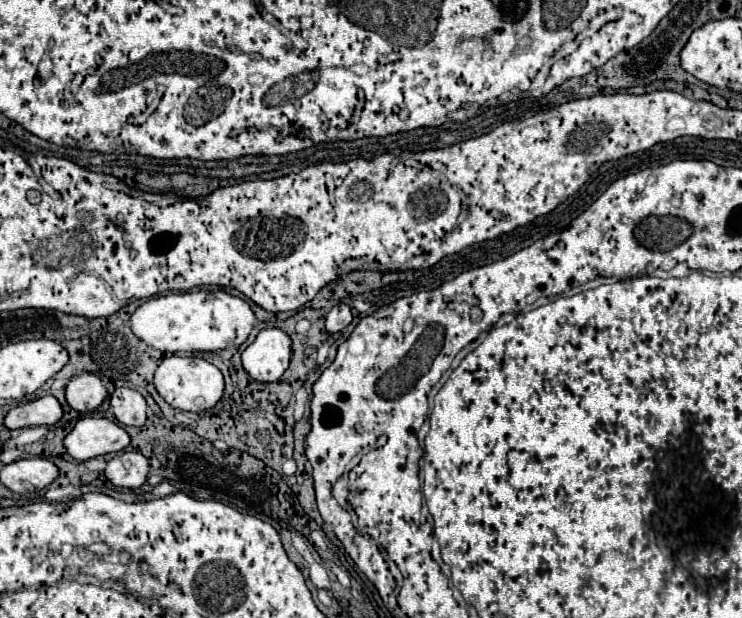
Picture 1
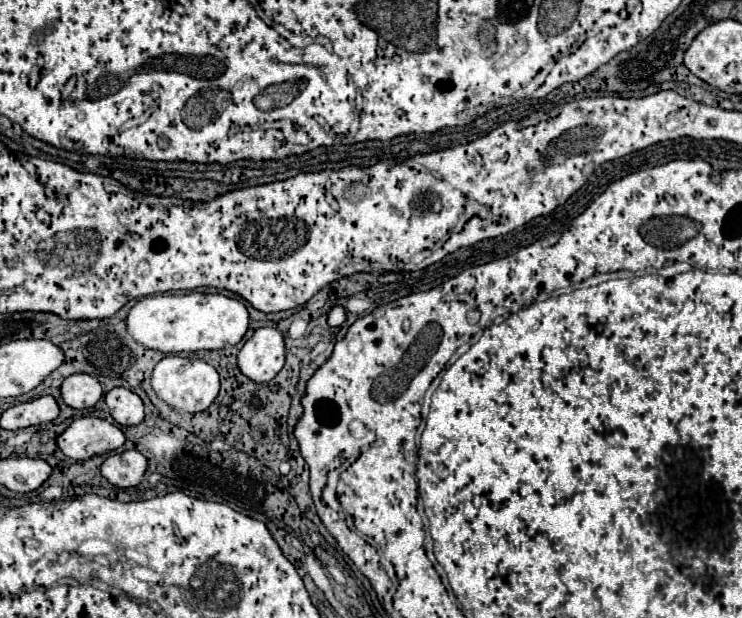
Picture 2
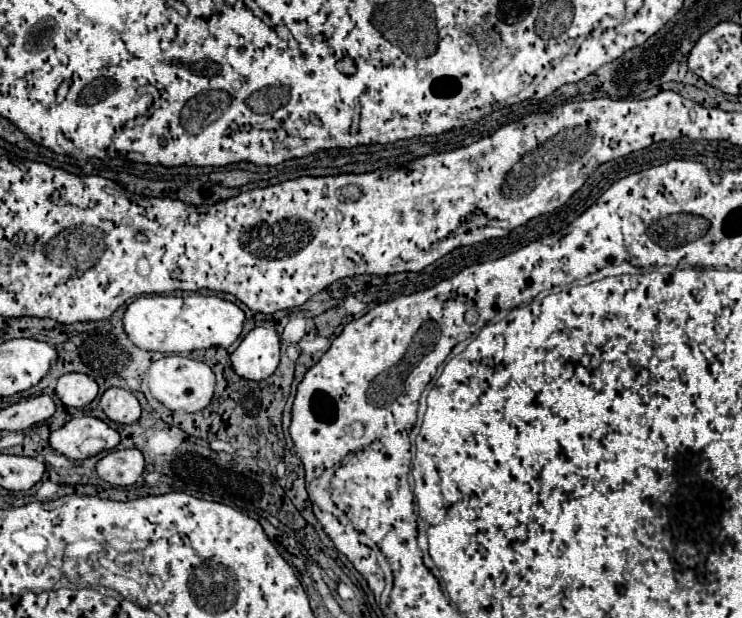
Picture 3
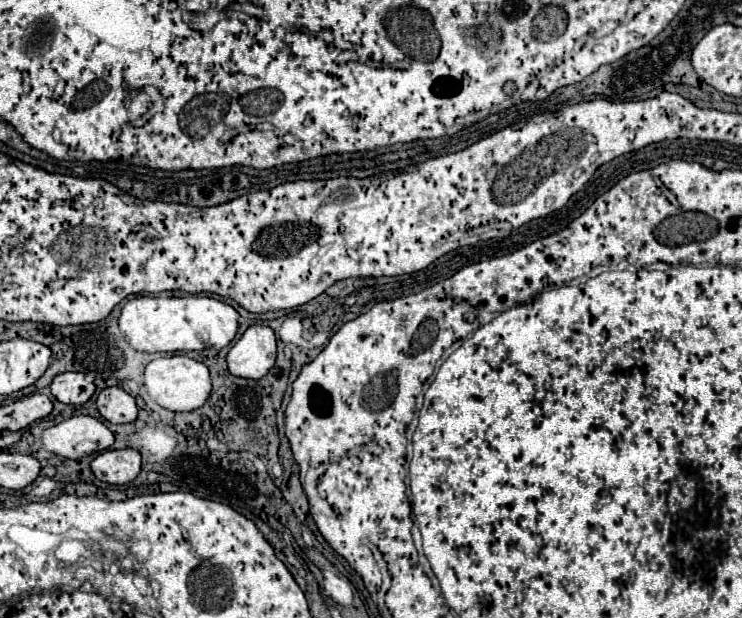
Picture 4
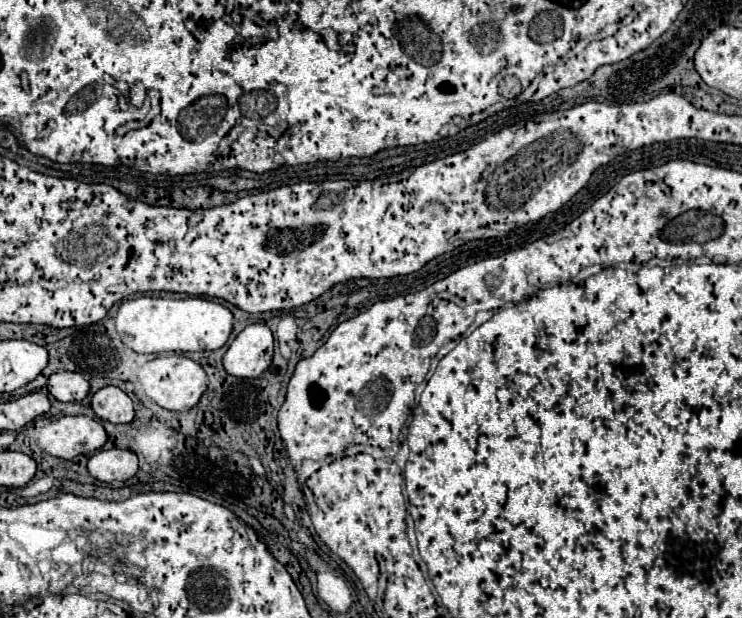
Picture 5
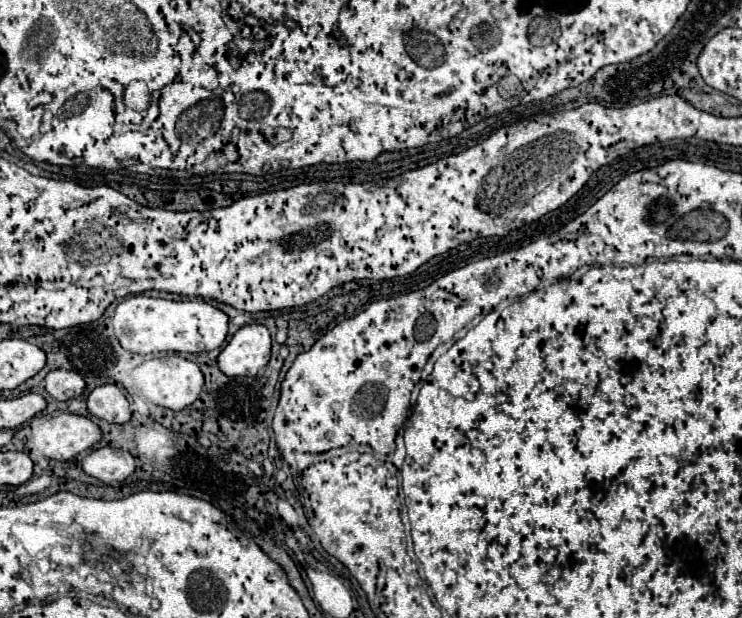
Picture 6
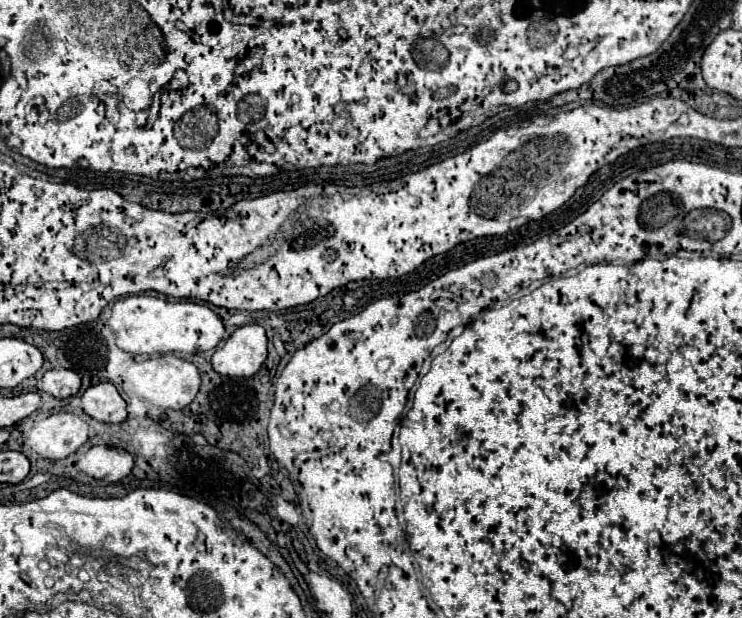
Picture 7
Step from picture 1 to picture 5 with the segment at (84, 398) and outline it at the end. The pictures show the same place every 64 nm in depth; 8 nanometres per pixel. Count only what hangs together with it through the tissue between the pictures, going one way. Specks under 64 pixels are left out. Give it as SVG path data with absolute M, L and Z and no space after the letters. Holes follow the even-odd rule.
M56 372L48 380L48 392L60 402L80 402L90 392L90 382L78 372Z

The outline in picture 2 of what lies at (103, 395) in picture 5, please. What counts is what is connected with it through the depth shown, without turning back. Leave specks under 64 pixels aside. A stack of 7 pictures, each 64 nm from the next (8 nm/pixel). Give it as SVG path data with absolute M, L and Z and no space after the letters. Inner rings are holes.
M112 388L106 396L112 418L122 426L136 426L144 420L144 402L128 388Z

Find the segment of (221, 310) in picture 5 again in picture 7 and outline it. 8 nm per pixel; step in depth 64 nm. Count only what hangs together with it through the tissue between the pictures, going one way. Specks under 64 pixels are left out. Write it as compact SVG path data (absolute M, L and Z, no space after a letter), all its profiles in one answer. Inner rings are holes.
M126 296L120 298L112 308L112 318L108 320L116 336L118 348L132 354L162 354L162 352L204 352L212 350L224 338L224 320L202 302L192 300L164 300L152 296Z

